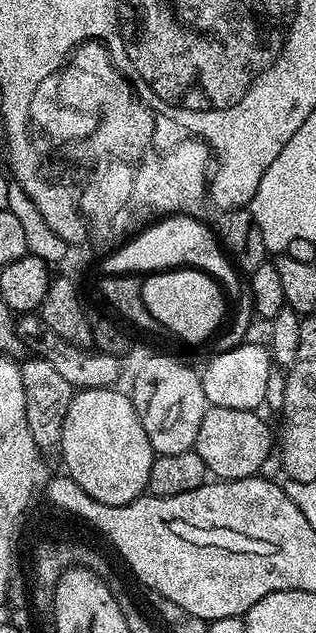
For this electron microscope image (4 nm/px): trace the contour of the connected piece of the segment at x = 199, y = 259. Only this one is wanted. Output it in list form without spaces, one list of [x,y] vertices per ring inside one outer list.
[[[168,215],[156,220],[108,252],[101,263],[101,271],[105,275],[146,275],[172,269],[200,270],[217,280],[228,296],[236,297],[243,284],[240,274],[221,246],[216,232],[203,222],[205,221],[190,215]]]

